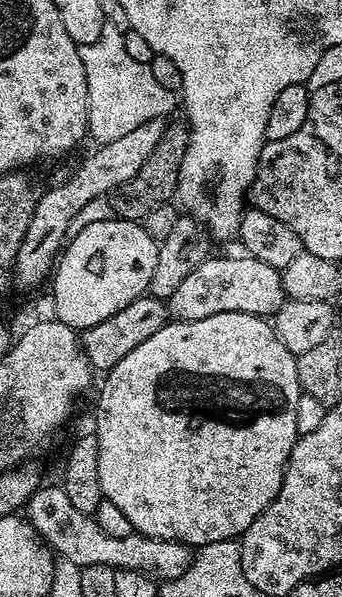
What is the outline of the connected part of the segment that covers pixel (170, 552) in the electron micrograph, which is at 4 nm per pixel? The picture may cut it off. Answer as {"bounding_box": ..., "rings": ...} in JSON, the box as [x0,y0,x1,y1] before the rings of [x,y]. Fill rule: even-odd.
{"bounding_box":[24,483,192,581],"rings":[[[46,483],[39,487],[30,496],[24,513],[33,529],[45,539],[46,544],[58,557],[80,566],[107,565],[113,569],[135,569],[141,573],[149,573],[155,579],[168,581],[188,571],[192,560],[191,546],[182,545],[178,541],[152,539],[142,536],[141,533],[124,535],[124,539],[104,535],[91,514],[76,511],[76,507],[58,483]]]}

